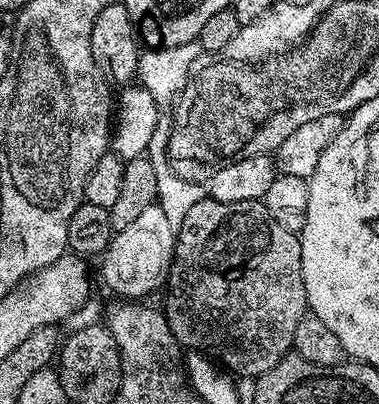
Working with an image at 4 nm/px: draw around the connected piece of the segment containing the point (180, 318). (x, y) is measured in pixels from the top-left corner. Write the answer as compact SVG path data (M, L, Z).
M205 197L196 205L191 206L190 213L182 220L176 233L176 252L172 258L172 268L168 271L167 291L168 300L162 304L162 310L164 316L168 318L168 324L176 340L185 348L199 351L216 360L231 374L246 379L265 375L270 369L274 369L274 365L278 365L278 361L282 361L285 355L293 350L294 329L298 329L298 321L302 321L302 317L309 314L306 285L302 277L302 245L299 234L286 229L286 225L278 225L278 221L274 221L274 217L270 217L270 209L266 209L263 201L258 199L219 203Z

